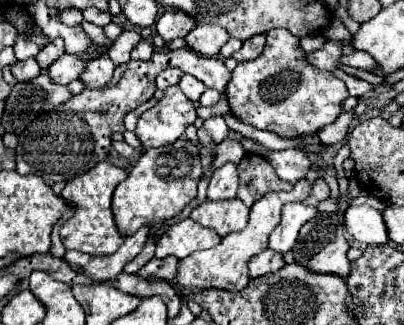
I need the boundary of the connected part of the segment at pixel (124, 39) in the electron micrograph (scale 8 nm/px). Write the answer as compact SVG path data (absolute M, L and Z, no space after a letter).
M127 29L127 31L123 31L123 33L113 41L113 45L111 45L111 49L107 51L107 55L109 55L117 65L127 63L127 61L129 61L129 55L131 55L131 49L133 49L141 39L143 39L141 33L133 31L133 29Z

